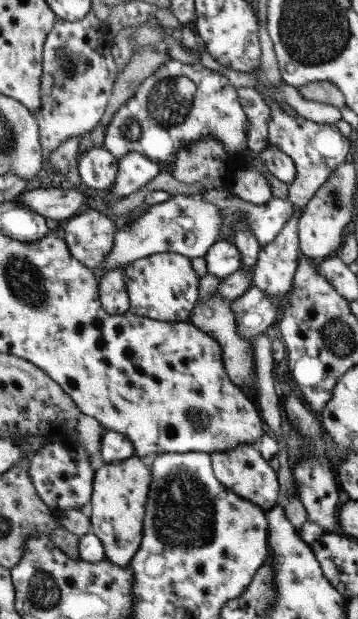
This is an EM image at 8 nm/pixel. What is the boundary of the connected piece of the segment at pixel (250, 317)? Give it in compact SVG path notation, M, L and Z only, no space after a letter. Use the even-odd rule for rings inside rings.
M255 286L247 289L241 296L230 302L230 309L236 320L236 333L251 340L265 331L277 318L277 312L283 310L281 296L264 294Z

